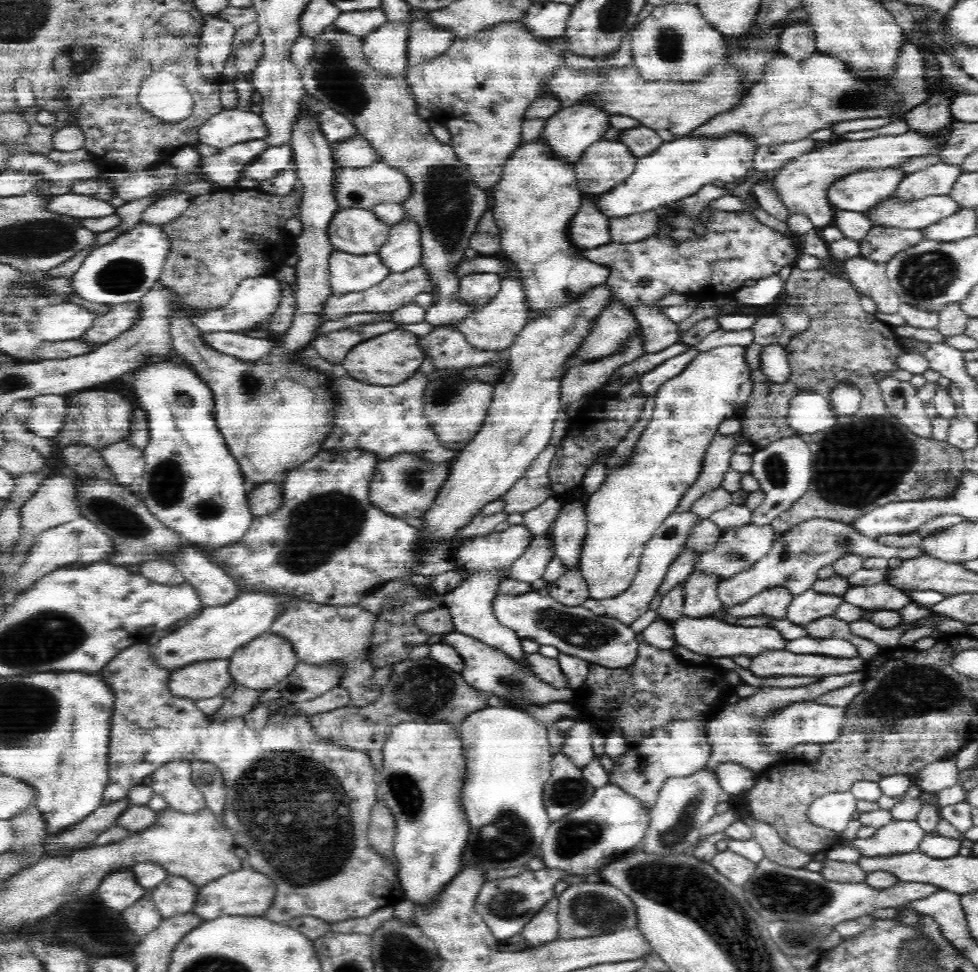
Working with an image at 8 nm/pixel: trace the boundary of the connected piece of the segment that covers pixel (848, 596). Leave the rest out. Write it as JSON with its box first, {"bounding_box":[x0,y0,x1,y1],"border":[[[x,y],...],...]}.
{"bounding_box":[843,582,913,614],"border":[[[888,582],[868,586],[852,586],[843,596],[846,602],[860,608],[863,614],[878,610],[900,610],[913,600],[903,590],[893,587]]]}

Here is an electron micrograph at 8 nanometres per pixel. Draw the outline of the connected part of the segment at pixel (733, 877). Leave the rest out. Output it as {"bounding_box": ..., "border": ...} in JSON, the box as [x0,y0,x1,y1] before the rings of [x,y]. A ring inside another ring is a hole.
{"bounding_box":[711,848,757,886],"border":[[[729,848],[717,852],[712,858],[711,865],[716,870],[733,882],[736,886],[744,886],[750,876],[756,870],[757,863],[748,860],[745,856],[732,852]]]}

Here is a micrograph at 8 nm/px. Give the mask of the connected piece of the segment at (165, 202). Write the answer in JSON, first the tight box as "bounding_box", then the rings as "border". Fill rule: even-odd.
{"bounding_box":[142,192,193,228],"border":[[[184,192],[158,201],[142,214],[142,222],[163,228],[168,222],[172,222],[180,214],[184,214],[189,208],[189,204],[192,203],[193,198],[192,194]]]}

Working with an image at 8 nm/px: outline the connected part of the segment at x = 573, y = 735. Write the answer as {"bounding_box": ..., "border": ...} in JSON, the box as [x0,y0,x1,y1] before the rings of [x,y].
{"bounding_box":[561,721,596,766],"border":[[[575,721],[569,730],[565,732],[564,746],[561,753],[568,756],[576,766],[586,766],[590,761],[596,759],[594,745],[592,745],[592,729],[582,721]]]}

